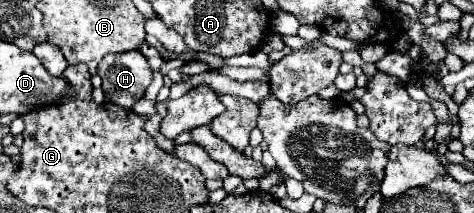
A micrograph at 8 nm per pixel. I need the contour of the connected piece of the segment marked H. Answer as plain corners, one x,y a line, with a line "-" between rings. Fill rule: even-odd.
140,51
106,55
98,63
98,75
106,91
106,101
130,109
152,83
152,69

